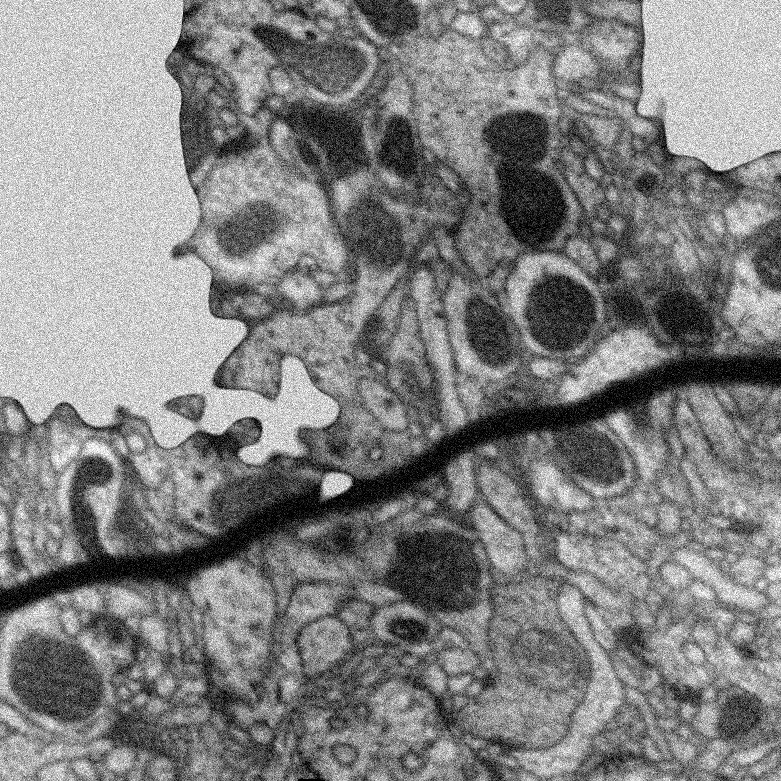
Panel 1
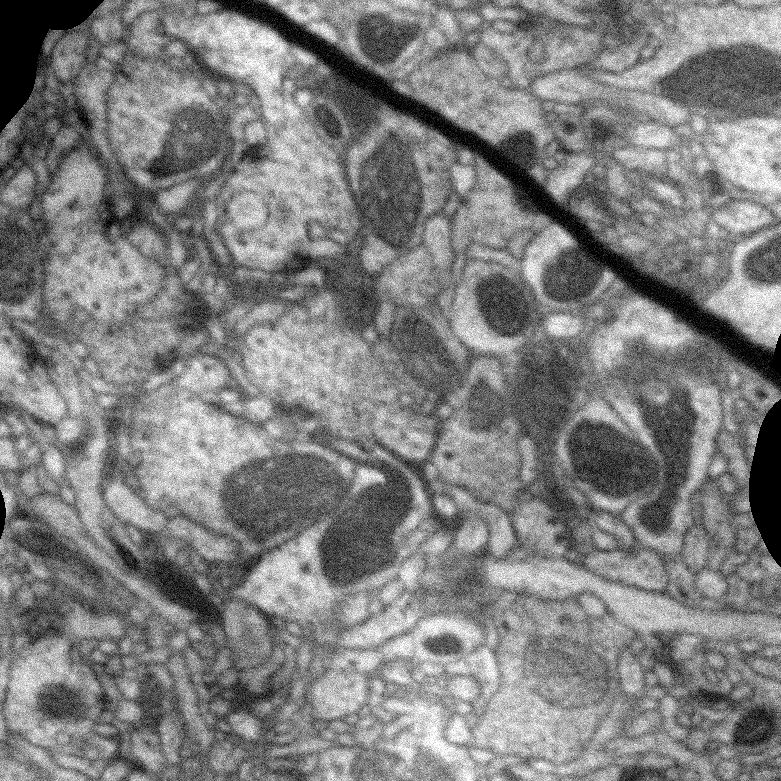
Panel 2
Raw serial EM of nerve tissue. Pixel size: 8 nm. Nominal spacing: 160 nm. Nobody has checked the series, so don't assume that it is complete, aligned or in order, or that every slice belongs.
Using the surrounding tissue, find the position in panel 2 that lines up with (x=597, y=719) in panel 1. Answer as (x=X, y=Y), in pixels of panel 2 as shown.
(x=611, y=727)

